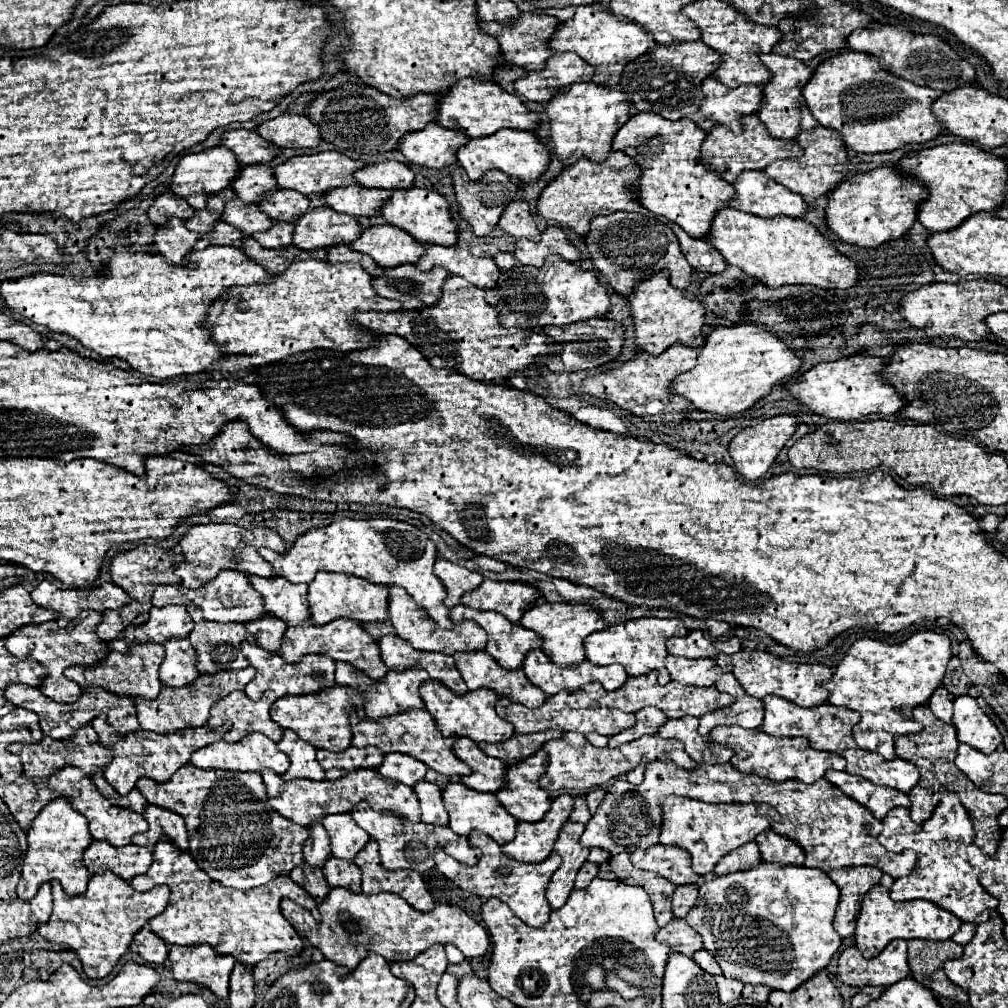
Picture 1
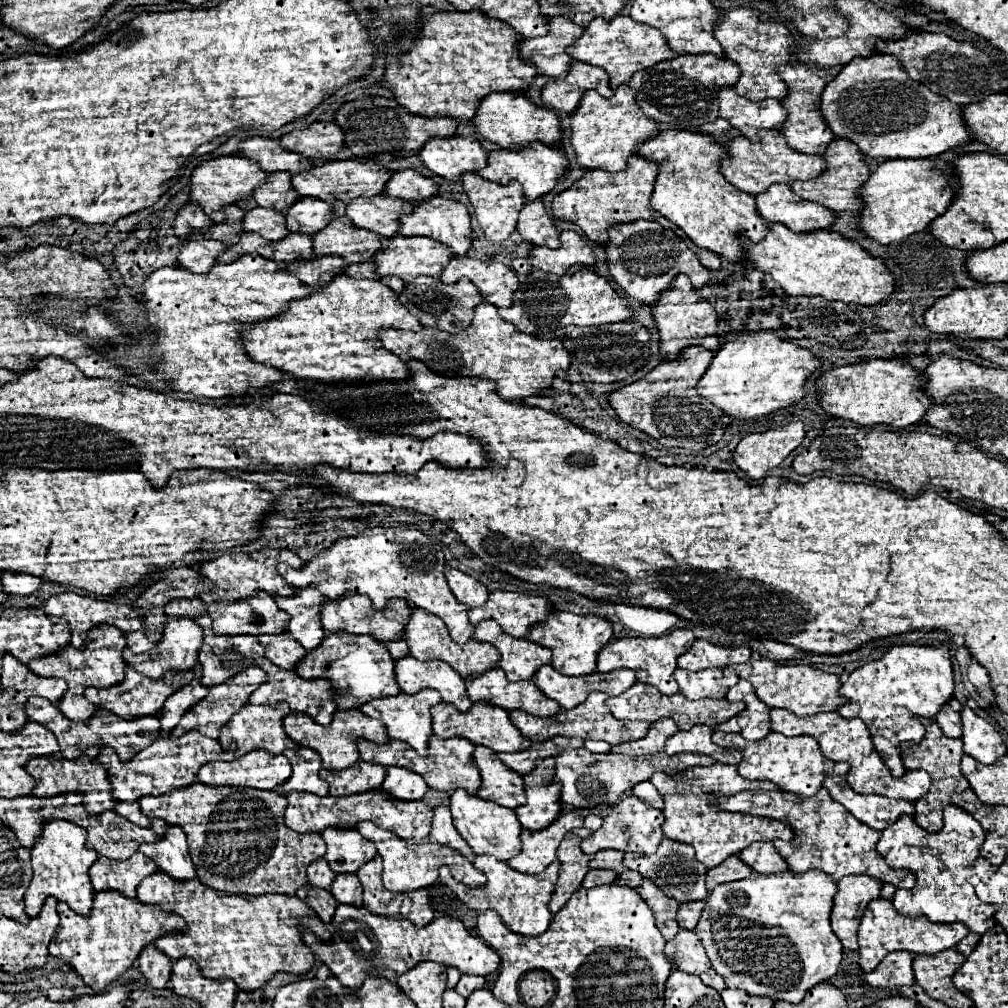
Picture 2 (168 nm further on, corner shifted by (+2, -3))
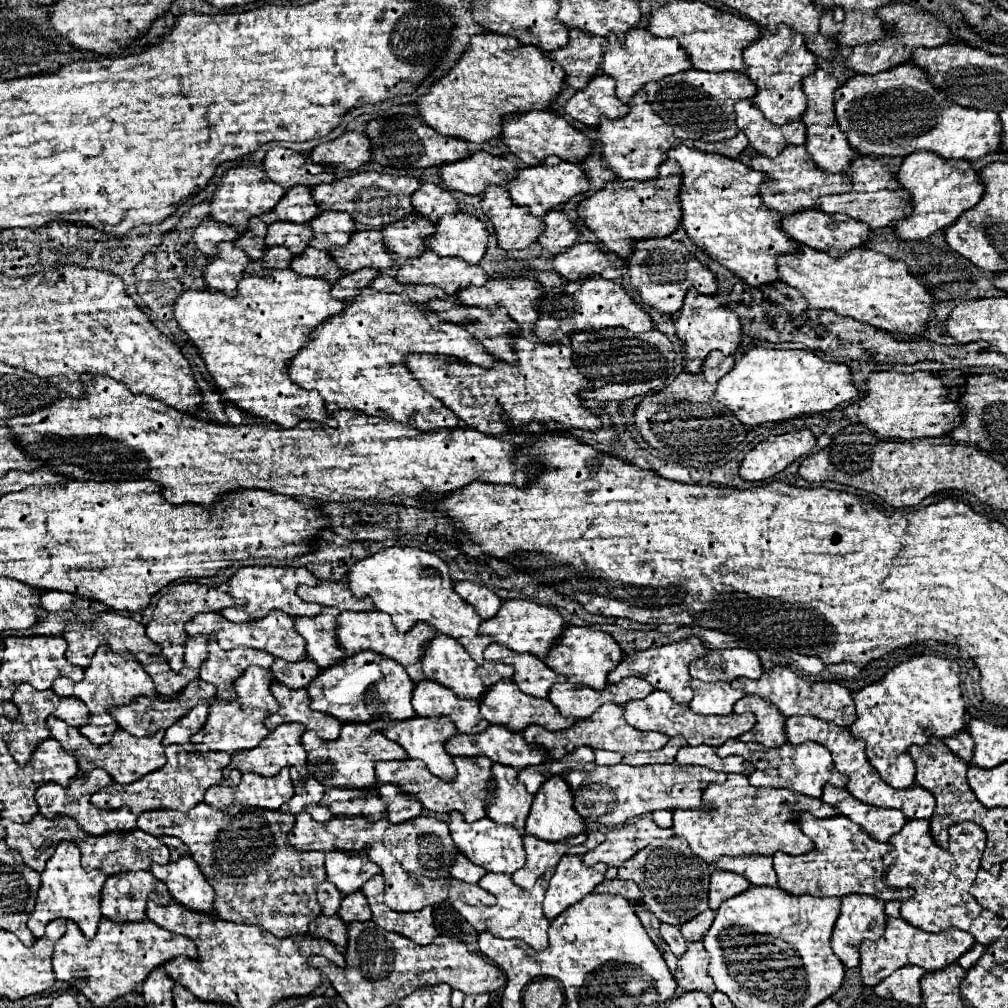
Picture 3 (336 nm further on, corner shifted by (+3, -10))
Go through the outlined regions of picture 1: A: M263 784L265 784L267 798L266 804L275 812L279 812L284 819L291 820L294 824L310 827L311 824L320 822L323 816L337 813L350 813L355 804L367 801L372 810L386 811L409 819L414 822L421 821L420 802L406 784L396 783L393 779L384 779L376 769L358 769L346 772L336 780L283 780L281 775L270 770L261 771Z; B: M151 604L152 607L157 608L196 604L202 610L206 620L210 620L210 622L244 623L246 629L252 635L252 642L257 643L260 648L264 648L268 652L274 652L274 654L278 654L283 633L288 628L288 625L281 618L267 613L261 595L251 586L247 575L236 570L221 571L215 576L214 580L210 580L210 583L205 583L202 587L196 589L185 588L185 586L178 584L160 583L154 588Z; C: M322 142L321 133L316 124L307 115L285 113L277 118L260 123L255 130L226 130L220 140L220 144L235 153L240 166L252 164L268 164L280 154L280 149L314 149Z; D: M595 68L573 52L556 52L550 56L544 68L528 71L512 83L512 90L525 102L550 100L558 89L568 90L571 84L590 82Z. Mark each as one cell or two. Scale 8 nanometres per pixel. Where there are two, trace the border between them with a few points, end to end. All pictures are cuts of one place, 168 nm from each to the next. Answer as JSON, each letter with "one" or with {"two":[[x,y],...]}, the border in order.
{"A":"one","B":{"two":[[268,613],[260,618],[244,623]]},"C":{"two":[[254,130],[267,139],[280,148]]},"D":"one"}

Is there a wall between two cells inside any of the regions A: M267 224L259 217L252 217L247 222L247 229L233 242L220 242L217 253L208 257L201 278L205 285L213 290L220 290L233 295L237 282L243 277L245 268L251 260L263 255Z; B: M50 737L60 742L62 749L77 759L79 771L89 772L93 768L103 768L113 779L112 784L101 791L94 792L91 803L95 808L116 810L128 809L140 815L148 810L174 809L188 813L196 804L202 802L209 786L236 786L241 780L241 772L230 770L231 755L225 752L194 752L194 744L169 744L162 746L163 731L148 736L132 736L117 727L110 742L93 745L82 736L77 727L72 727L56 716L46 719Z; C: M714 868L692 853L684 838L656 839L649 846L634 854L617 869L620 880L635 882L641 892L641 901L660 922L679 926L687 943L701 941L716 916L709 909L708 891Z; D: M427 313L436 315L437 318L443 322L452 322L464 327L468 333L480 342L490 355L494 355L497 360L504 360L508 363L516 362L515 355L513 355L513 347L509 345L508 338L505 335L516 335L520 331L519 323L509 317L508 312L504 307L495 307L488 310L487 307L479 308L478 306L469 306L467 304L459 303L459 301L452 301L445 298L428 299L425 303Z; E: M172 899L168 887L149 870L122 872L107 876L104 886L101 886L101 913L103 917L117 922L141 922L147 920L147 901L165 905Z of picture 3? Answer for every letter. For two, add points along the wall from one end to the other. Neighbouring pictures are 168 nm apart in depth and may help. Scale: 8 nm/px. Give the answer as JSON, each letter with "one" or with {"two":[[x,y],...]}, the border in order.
{"A":{"two":[[232,243],[242,251],[251,259]]},"B":{"two":[[165,747],[165,759],[162,766],[145,773],[129,783],[113,781]]},"C":{"two":[[709,909],[689,918],[679,927]]},"D":"one","E":"one"}

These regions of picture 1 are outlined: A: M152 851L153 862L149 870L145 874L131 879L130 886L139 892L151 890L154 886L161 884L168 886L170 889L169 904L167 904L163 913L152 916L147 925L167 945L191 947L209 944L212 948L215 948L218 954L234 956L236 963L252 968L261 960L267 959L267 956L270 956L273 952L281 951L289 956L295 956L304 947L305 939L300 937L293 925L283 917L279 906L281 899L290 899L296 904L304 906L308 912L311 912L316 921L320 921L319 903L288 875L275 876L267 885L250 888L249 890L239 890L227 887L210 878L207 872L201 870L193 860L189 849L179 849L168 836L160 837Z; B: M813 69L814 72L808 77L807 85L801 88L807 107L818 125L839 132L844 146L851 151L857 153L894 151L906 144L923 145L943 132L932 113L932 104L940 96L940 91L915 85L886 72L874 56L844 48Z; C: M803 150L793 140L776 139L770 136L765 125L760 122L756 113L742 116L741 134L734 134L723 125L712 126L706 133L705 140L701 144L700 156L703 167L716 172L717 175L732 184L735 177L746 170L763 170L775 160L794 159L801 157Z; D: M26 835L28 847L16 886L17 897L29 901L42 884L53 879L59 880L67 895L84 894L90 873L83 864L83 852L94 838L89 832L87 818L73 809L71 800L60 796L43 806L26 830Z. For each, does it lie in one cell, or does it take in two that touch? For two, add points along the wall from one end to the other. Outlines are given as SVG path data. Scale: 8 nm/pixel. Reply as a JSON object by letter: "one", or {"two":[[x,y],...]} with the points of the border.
{"A":"one","B":"one","C":"one","D":"one"}

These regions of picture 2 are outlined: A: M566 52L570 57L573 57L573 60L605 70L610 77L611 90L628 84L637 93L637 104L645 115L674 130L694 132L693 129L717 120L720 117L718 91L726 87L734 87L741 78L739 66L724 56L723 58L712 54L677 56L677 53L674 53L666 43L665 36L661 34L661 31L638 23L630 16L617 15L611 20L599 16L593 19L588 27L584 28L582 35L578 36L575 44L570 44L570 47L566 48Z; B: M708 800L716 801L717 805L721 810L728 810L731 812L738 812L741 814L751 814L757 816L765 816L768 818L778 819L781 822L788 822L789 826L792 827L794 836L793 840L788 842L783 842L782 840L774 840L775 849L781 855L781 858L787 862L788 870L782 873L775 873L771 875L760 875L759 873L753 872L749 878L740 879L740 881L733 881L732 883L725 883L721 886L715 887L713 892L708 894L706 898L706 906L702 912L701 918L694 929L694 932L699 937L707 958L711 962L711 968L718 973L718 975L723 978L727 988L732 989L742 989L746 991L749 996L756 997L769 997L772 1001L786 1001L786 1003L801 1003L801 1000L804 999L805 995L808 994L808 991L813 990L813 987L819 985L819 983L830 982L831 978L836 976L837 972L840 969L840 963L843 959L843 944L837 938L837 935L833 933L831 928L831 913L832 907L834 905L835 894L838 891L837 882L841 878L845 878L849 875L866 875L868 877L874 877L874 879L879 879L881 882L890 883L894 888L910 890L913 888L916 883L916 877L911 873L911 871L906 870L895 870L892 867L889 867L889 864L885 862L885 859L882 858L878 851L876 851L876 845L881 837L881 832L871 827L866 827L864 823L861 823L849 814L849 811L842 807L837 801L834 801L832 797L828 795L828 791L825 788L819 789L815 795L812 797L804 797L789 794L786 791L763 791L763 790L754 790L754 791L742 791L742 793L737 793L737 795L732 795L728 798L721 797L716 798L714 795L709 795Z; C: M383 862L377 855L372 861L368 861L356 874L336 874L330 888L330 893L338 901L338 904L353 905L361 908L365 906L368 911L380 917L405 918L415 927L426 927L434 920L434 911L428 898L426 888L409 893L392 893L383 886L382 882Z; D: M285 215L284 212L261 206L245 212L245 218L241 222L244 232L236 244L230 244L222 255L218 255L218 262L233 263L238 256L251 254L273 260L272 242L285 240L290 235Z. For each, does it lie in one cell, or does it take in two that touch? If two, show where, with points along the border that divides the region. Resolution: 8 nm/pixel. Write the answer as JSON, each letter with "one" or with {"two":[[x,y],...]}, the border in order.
{"A":{"two":[[677,57],[637,70],[630,77],[628,83]]},"B":{"two":[[787,870],[804,872],[810,869],[818,869],[822,870],[836,882]]},"C":{"two":[[356,873],[356,877],[363,889],[362,899],[364,905]]},"D":{"two":[[244,232],[256,232],[271,242]]}}

